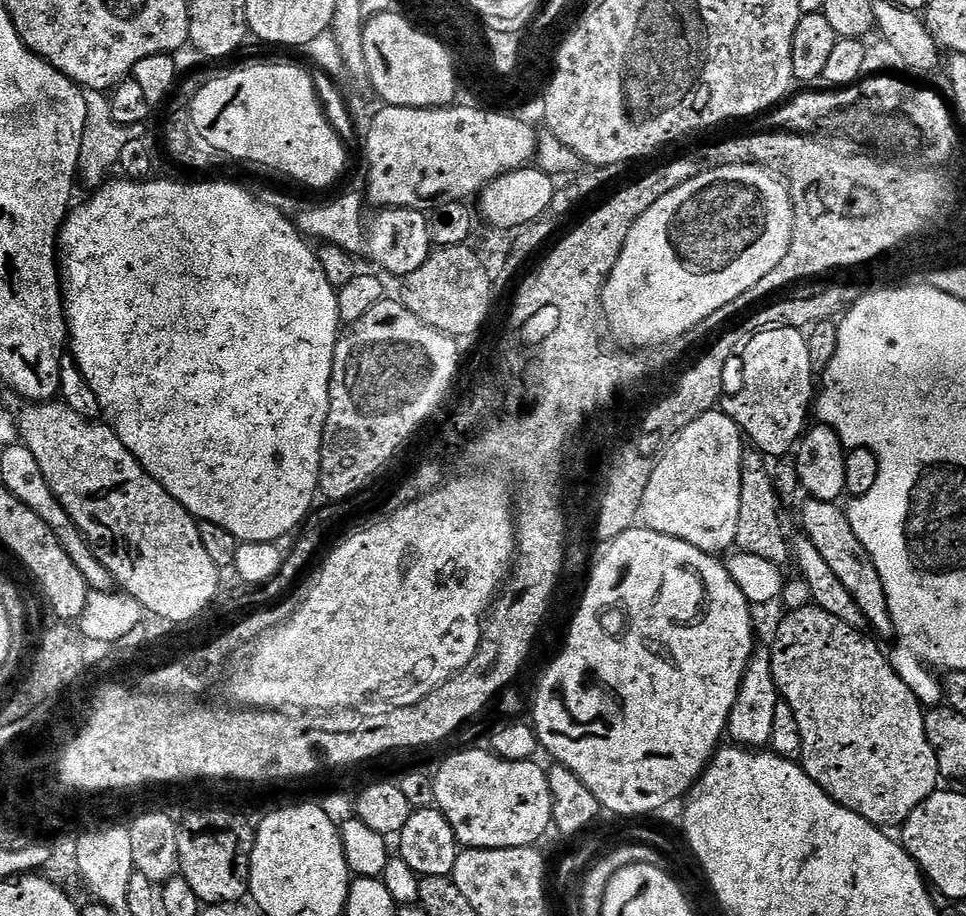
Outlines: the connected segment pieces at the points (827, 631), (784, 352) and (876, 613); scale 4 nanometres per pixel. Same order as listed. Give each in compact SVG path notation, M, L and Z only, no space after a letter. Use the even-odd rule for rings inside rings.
M815 606L807 607L790 613L777 626L776 641L771 641L770 644L774 682L778 686L782 700L788 703L790 709L794 712L794 717L798 720L798 729L801 730L799 763L809 778L818 786L822 786L822 790L826 790L829 798L838 801L846 810L866 818L881 830L899 829L906 822L906 818L910 818L912 811L918 806L922 806L922 802L926 802L926 798L930 798L930 794L937 791L939 784L936 783L941 783L942 780L938 770L938 758L934 758L934 750L926 738L926 730L924 729L925 709L922 707L920 699L910 690L910 686L906 686L906 682L902 682L900 673L894 667L894 664L892 668L891 662L884 657L883 650L879 648L881 645L875 639L872 639L873 641L867 640L861 629L846 626L846 622L838 622L838 618L834 618L834 614L826 614L826 610Z
M799 328L753 331L742 349L744 377L740 389L722 404L722 411L736 423L751 447L768 458L784 456L788 451L789 455L799 445L809 423L808 412L810 416L814 408L812 348L804 336Z
M805 499L804 509L800 512L800 524L803 535L814 542L815 548L822 553L822 558L826 558L826 563L830 565L830 570L850 590L854 597L854 602L858 602L858 610L862 610L865 625L877 632L875 635L881 641L892 640L895 637L894 618L890 618L890 606L886 598L886 590L882 586L882 578L878 578L878 570L862 542L858 542L858 534L848 521L847 511L839 503L831 500ZM884 639L884 640L883 640Z

